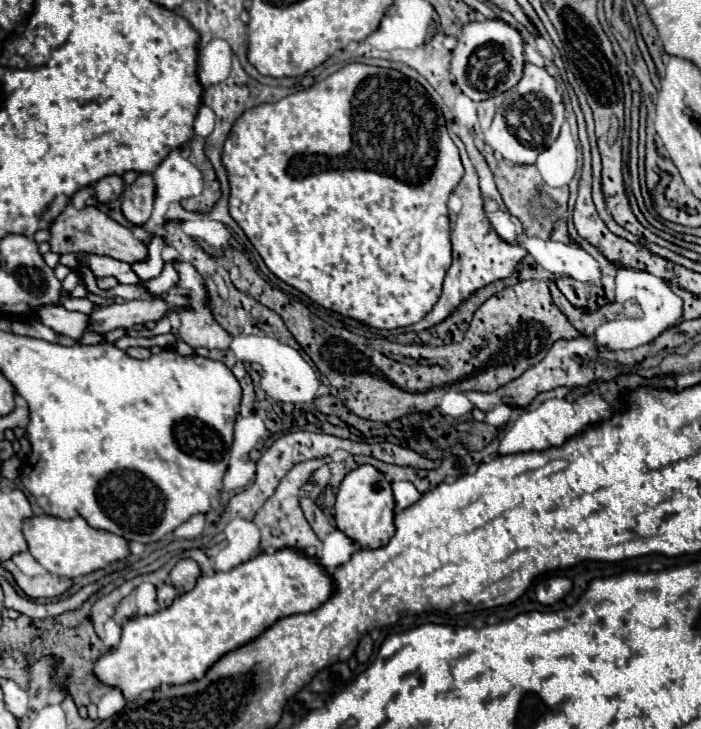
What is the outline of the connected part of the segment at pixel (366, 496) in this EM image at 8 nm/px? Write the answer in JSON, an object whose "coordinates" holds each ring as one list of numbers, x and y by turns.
{"coordinates":[[360,466,352,470,336,492,334,520,340,532,344,532,360,548,380,548,394,536,394,496,392,486,374,466]]}

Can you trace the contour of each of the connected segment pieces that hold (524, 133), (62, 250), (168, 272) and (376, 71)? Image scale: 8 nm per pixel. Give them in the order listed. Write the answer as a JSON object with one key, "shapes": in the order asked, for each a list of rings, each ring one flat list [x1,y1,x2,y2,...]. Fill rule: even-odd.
{"shapes":[[[526,64,524,78,516,88,478,104,478,122,486,144,504,160,514,164,534,164,538,154,558,138,564,124,564,104,556,80,544,68]],[[68,204,66,210,54,220,50,228,50,246,52,252,58,254,68,254,68,252,86,252,86,254,100,254,100,256,112,256,116,260,136,264,148,258,148,248,144,242,134,238,130,228,120,226,114,222,110,216,100,212,96,206,84,206,84,208,74,208,74,204]],[[164,262,162,274,160,274,158,278,154,278,154,280,144,282,144,284,146,284,146,288,148,288,154,296,158,296,158,294,162,294,162,292,168,292,172,286,178,284,178,270,174,268,174,262]],[[348,64,342,70,330,74,326,80,316,82,308,90,300,90,272,104,260,104,246,110,232,126,224,142,222,164,228,172,230,182,230,216,244,230,248,240,254,244,266,266,286,284,304,292,310,300,324,306,326,310,338,312,342,316,354,318,378,330,394,330,420,322,436,304,442,292,442,280,452,264,450,246,450,220,446,202,450,192,456,188,464,176,464,166,460,164,460,154,452,138,448,136,444,116,434,100,428,96,422,84,404,76,398,70]]]}

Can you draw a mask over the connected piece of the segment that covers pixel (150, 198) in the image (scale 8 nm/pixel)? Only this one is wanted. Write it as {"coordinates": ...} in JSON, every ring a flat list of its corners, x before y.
{"coordinates":[[140,174,132,184,132,198,126,198,122,202,122,214,130,224,142,226,152,216,152,208,154,208,154,180,150,174]]}

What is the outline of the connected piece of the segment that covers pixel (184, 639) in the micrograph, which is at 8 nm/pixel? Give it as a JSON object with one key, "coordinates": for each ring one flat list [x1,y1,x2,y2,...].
{"coordinates":[[290,548,278,550,276,554,262,552,230,572,214,572,210,576,202,574,194,590,182,594,164,610,158,610,150,616,128,618,122,624,120,644,96,660,94,674,102,684,118,688,128,702,132,702,144,690,156,690,158,684,186,684,200,680,224,654,252,642,284,616,304,614,318,608,324,604,324,600,328,600,328,596,332,596,332,578,316,558,300,556]]}

